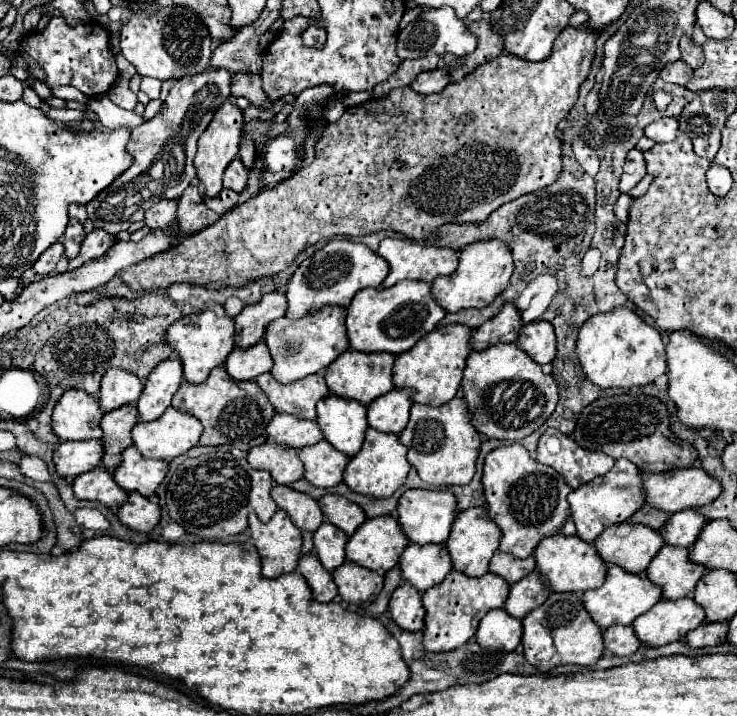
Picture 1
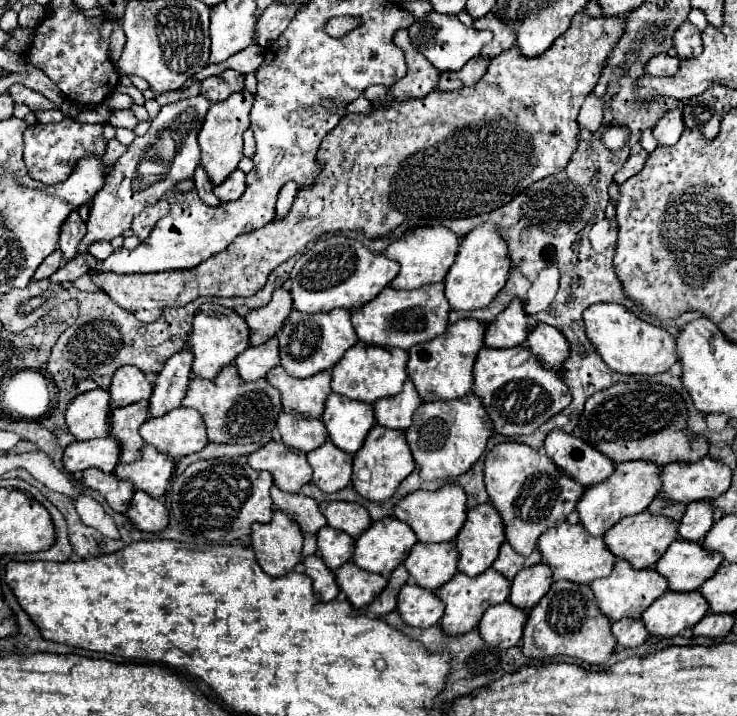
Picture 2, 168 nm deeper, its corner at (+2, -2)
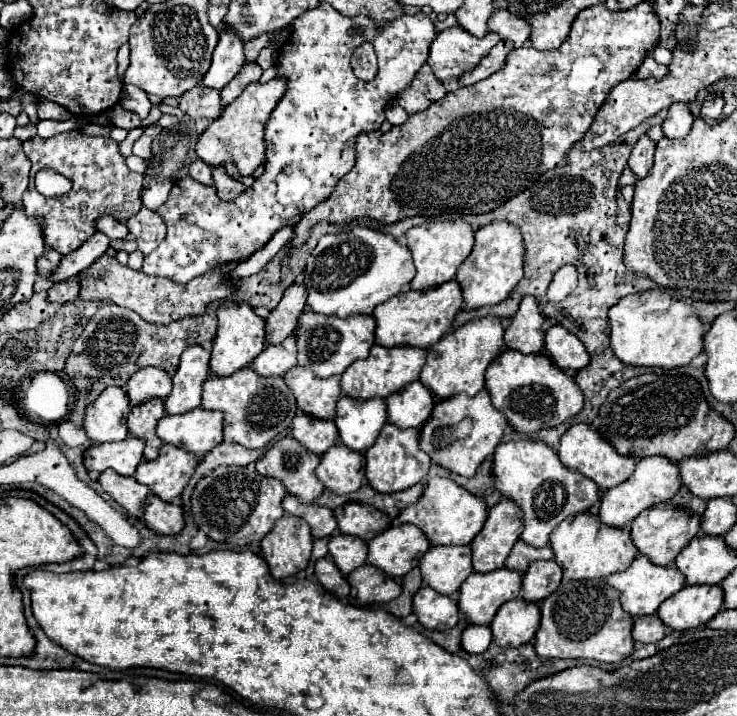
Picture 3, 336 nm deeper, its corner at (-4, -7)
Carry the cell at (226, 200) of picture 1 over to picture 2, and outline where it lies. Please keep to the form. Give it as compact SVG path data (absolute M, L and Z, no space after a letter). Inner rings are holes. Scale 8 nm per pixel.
M202 167L196 169L196 173L194 173L194 183L196 183L196 191L198 191L200 199L202 199L206 205L210 205L210 207L218 207L218 205L222 203L222 201L214 195L214 191L212 191L212 183L210 183L210 179L208 179L208 175L204 173Z

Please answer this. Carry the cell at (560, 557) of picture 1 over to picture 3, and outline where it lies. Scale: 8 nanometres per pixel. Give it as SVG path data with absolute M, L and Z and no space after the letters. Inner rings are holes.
M590 512L570 516L564 520L552 534L550 546L554 550L554 560L562 568L564 576L570 580L584 580L584 578L606 578L614 572L626 570L638 554L638 548L632 542L628 528L614 528L602 524L602 520Z

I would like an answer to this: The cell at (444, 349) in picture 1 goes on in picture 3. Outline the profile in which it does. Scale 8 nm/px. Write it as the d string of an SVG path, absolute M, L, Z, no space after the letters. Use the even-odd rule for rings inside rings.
M498 316L472 318L454 332L448 332L438 344L434 344L434 348L428 350L420 382L440 400L460 392L474 396L484 388L484 372L488 364L502 352L502 348L504 348L502 320Z

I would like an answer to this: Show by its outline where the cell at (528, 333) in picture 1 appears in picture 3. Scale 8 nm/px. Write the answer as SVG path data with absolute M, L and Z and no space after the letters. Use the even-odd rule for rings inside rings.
M560 324L552 326L546 332L546 352L554 360L554 364L568 374L578 372L590 362L590 354L586 346L578 340L578 336L574 336Z

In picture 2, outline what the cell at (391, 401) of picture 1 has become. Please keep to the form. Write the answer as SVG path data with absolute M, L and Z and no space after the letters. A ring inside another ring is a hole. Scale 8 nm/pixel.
M406 379L404 389L392 397L384 397L374 403L374 417L376 425L388 429L402 429L406 431L412 423L412 415L420 405L420 397L410 379Z

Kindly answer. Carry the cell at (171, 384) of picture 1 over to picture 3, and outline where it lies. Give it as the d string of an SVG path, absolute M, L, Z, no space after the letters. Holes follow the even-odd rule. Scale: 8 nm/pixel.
M190 346L180 358L180 366L174 374L174 388L164 400L166 414L184 414L200 406L202 384L208 376L210 350L202 346Z

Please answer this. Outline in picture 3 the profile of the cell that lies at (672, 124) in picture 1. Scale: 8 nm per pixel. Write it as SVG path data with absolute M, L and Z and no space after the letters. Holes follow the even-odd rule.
M672 104L668 108L668 116L662 124L662 130L664 130L664 136L666 138L682 138L690 132L692 128L692 122L694 122L694 116L688 108L688 104Z

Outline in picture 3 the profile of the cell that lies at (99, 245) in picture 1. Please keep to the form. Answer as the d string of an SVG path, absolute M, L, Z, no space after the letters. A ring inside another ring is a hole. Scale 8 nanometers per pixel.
M76 278L68 280L68 282L60 282L60 284L54 284L46 294L50 302L58 302L58 304L64 304L64 302L72 302L76 296L78 296L78 290L80 290L80 284L76 282Z

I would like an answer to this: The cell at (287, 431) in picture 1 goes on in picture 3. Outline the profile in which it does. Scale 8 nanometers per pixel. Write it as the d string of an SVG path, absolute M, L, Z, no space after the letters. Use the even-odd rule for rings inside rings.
M298 410L294 416L292 436L314 454L324 454L330 446L338 444L338 428L332 420L306 416L306 412L302 410Z

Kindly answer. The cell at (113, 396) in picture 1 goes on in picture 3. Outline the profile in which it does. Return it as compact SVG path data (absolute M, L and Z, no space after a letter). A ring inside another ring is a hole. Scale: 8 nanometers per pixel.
M142 368L126 384L132 406L140 406L150 398L166 398L172 390L172 378L160 368Z

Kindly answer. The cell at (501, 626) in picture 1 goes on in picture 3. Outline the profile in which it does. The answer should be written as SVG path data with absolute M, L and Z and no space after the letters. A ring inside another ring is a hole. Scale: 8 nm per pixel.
M522 598L508 600L496 612L490 628L502 648L516 648L530 642L540 626L540 608Z

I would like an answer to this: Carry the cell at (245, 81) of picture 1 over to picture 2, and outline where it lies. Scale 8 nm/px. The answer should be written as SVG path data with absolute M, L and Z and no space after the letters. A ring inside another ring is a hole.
M226 69L220 75L212 75L212 77L204 79L200 93L204 93L212 103L220 103L228 95L240 93L242 89L244 89L244 75L240 75L232 69Z

